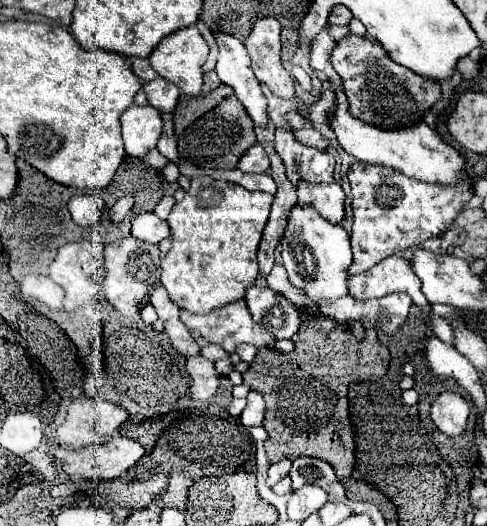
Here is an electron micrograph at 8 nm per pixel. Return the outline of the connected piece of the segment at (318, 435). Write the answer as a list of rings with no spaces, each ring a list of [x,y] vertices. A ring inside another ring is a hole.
[[[336,323],[330,333],[322,329],[314,329],[308,325],[300,327],[292,337],[292,343],[298,345],[294,351],[282,355],[276,349],[258,349],[256,359],[250,363],[248,371],[242,375],[244,383],[258,393],[262,393],[266,401],[266,431],[270,441],[266,441],[266,453],[270,463],[278,463],[282,459],[298,459],[298,457],[318,457],[330,461],[336,467],[340,479],[352,475],[354,469],[354,433],[348,417],[348,387],[352,383],[352,365],[354,365],[354,341],[362,345],[362,339],[356,339],[352,329],[344,323]]]

